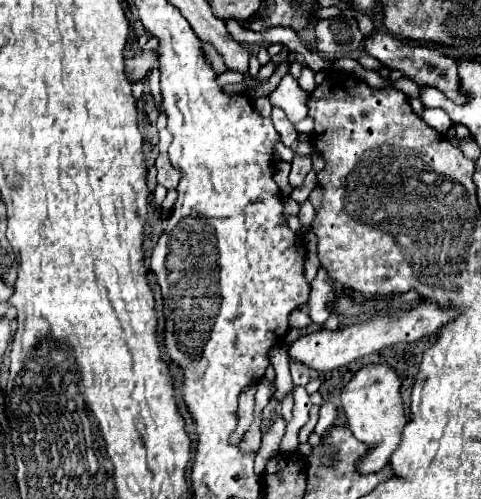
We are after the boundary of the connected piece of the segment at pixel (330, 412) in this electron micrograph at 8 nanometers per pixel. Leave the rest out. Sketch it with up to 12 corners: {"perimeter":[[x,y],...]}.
{"perimeter":[[325,402],[314,432],[322,437],[335,424],[336,407]]}

